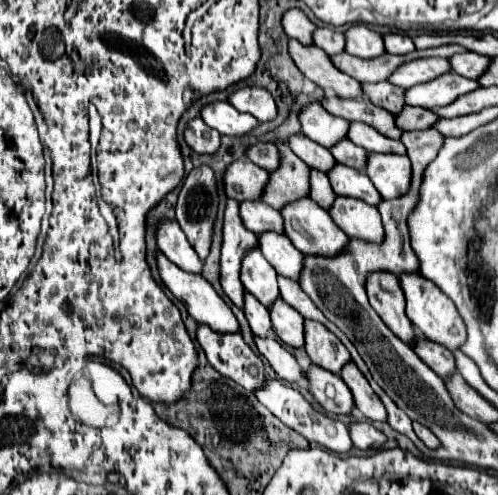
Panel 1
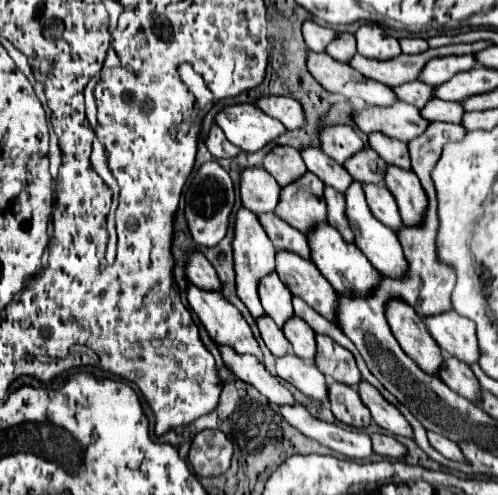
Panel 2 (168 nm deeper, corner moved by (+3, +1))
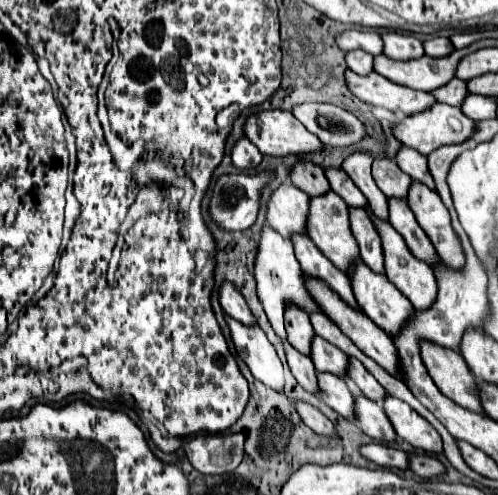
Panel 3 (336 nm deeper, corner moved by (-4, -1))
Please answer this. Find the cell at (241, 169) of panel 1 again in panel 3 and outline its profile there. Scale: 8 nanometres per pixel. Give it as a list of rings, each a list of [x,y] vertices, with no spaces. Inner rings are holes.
[[[279,185],[279,189],[275,189],[267,201],[267,223],[283,237],[303,233],[307,201],[309,197],[303,195],[303,191],[295,185]]]

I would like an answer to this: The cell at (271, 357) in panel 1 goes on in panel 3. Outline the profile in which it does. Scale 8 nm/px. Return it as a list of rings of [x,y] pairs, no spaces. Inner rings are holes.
[[[319,373],[319,399],[335,409],[341,417],[353,419],[353,393],[347,389],[345,379],[333,373]]]

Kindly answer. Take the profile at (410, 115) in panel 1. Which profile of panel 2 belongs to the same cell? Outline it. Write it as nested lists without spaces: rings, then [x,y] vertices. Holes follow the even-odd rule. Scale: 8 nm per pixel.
[[[434,99],[430,101],[424,109],[422,115],[428,121],[450,121],[450,123],[460,123],[462,115],[464,115],[464,107],[460,101],[442,101],[442,99]]]

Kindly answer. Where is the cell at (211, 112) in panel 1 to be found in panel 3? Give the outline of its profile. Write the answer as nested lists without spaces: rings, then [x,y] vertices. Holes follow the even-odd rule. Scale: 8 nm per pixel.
[[[281,109],[249,115],[243,125],[243,133],[263,155],[297,155],[323,147],[323,143],[313,133],[309,133],[291,111]]]

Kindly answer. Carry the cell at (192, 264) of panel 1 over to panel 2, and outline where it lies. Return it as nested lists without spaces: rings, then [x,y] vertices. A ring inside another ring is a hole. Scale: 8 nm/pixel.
[[[192,253],[186,261],[186,275],[190,279],[190,283],[200,289],[208,289],[208,291],[218,291],[220,293],[220,279],[214,271],[214,267],[210,265],[210,261],[202,255],[202,253]]]

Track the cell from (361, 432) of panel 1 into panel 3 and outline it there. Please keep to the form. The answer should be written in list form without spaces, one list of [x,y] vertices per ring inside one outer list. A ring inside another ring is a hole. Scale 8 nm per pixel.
[[[409,455],[409,469],[421,479],[433,479],[445,471],[445,467],[431,455]]]

